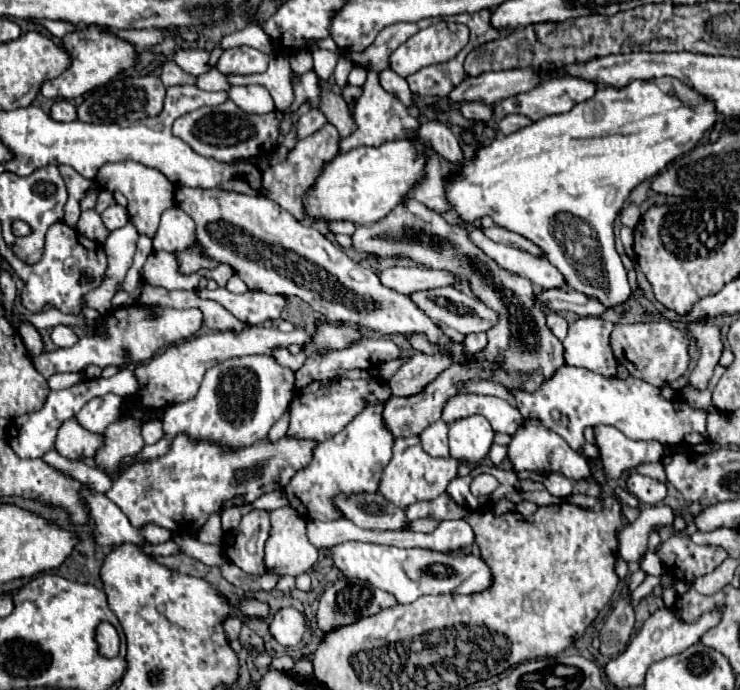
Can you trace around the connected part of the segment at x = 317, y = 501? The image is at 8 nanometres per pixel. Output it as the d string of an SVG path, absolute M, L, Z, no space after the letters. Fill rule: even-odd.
M366 404L364 410L334 438L320 442L312 450L308 466L298 470L286 486L286 498L290 506L306 518L314 520L338 520L342 514L332 506L332 498L338 492L376 492L382 470L392 458L394 436L384 424L382 404Z

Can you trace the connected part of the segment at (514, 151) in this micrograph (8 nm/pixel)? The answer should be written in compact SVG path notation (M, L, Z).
M668 76L636 80L622 90L598 86L590 100L576 104L570 112L544 116L510 136L498 136L490 144L478 146L474 156L464 160L452 180L448 180L444 188L446 200L462 222L472 224L490 216L496 226L542 246L546 258L562 272L570 290L596 298L606 308L624 312L632 290L626 278L626 268L616 252L614 218L634 186L656 176L668 162L692 150L718 118L712 102L692 90L690 96L698 98L698 108L690 108L684 104L686 100L680 98L680 90L690 88Z

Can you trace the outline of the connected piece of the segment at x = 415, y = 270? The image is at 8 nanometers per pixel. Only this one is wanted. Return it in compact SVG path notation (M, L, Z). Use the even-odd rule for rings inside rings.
M392 266L378 272L378 278L384 286L400 294L410 294L414 290L430 290L438 286L452 286L456 282L456 278L450 272L432 270L424 266L410 266L410 268Z

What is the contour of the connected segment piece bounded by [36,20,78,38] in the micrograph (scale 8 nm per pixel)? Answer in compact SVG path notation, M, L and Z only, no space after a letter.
M36 20L36 22L42 24L52 36L58 36L58 38L62 38L62 36L78 30L78 26L76 24L70 24L70 22L58 22L58 20L56 22L54 20Z

